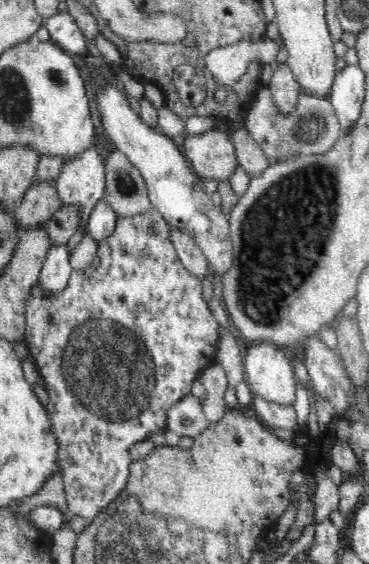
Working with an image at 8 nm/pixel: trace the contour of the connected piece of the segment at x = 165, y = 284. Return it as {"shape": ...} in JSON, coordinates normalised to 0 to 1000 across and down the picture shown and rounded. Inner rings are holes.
{"shape":[[[412,367],[382,379],[322,387],[309,413],[268,427],[260,459],[233,477],[198,480],[179,512],[152,530],[106,530],[106,516],[100,516],[100,509],[89,509],[81,530],[76,530],[76,544],[70,544],[65,603],[79,619],[76,626],[106,654],[125,697],[130,697],[125,725],[130,725],[144,764],[163,787],[168,819],[179,823],[171,869],[184,906],[198,913],[198,924],[211,936],[236,936],[255,920],[266,918],[266,913],[274,913],[279,904],[287,904],[287,899],[298,897],[298,892],[309,892],[320,885],[320,878],[328,878],[331,871],[339,871],[347,853],[352,853],[352,824],[363,821],[352,796],[379,782],[428,778],[428,771],[450,771],[453,732],[466,716],[518,700],[520,679],[542,670],[547,658],[585,642],[596,580],[547,520],[553,520],[547,496],[531,495],[518,484],[509,484],[491,468],[466,424],[466,406],[442,394],[434,379]]]}

